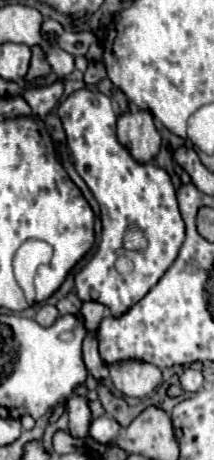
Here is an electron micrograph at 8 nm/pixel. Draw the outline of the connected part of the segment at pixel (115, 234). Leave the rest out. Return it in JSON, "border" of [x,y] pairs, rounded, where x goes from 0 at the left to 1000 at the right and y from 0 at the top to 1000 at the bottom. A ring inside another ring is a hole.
{"border":[[[421,193],[346,198],[280,224],[271,254],[318,298],[346,363],[458,437],[477,480],[458,541],[439,559],[374,585],[374,593],[355,593],[355,637],[383,654],[467,654],[514,672],[523,685],[551,689],[645,659],[748,611],[860,528],[860,480],[832,459],[822,420],[766,367],[729,363],[720,354],[636,354],[598,324],[551,311],[542,246],[523,220],[486,202]],[[607,485],[636,485],[654,498],[673,498],[692,515],[682,546],[607,550],[570,541],[570,507]],[[561,554],[607,559],[626,572],[626,585],[598,598],[551,593],[533,580]]]}

